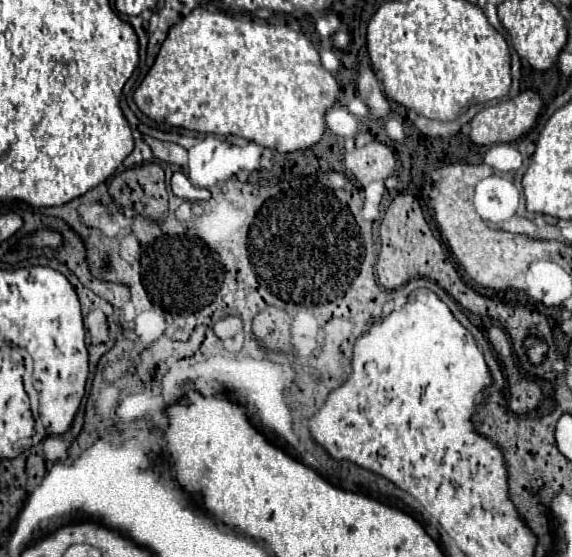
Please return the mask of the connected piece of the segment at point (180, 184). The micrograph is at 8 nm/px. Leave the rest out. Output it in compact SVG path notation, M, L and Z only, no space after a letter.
M174 172L174 176L172 176L172 192L178 198L184 198L184 200L190 200L190 202L200 202L200 200L208 200L210 198L210 192L206 188L194 186L186 178L186 174L182 174L182 172Z

